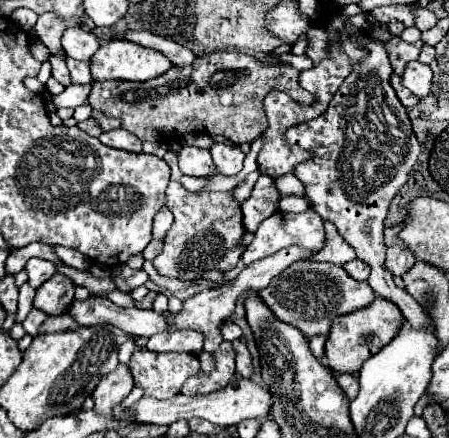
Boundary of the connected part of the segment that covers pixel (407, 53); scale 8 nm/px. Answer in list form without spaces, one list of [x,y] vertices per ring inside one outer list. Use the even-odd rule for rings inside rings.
[[[393,36],[387,44],[385,44],[387,52],[389,52],[389,60],[393,64],[393,70],[397,74],[403,74],[405,70],[405,64],[411,62],[411,60],[417,60],[421,48],[423,48],[423,42],[413,42],[413,44],[407,44],[403,42],[399,36]]]

